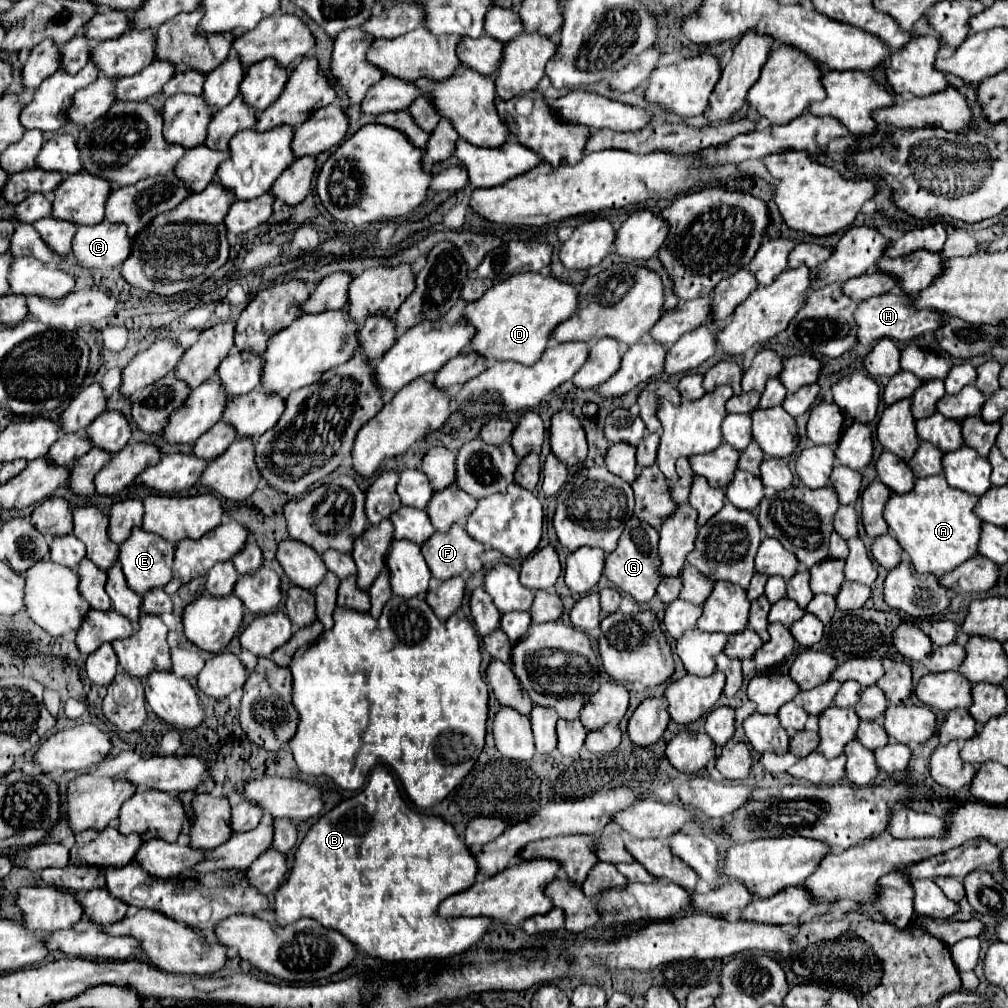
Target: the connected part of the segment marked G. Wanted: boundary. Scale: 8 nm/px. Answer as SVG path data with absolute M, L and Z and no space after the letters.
M633 516L627 522L627 528L623 530L623 534L619 538L617 548L605 556L605 572L603 574L615 584L617 590L631 594L637 602L651 600L655 596L655 588L661 580L657 542L659 542L659 532L653 526L649 526L647 522L641 522Z

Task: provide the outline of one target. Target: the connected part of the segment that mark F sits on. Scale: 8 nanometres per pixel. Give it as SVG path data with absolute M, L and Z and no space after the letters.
M453 524L449 532L435 532L435 536L421 546L423 558L437 580L477 572L481 568L479 554L483 550L483 544L475 542L461 524Z

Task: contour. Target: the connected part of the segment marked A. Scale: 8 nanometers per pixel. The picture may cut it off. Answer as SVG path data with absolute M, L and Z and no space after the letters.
M943 474L927 476L923 480L915 478L915 488L911 492L905 492L903 496L893 492L889 496L883 516L895 540L909 554L915 570L941 576L977 554L981 532L981 520L973 512L977 500L977 496L951 488Z

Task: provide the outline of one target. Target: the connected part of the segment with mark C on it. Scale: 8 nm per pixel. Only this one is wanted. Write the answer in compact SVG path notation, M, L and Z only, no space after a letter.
M105 220L95 226L83 226L77 230L73 238L73 254L77 262L85 268L113 268L127 260L131 252L131 238L127 236L127 228L123 224L107 224Z

